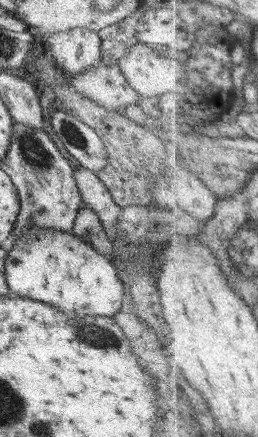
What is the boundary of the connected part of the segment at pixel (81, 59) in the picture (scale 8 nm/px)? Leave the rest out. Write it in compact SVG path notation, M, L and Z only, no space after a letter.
M29 26L47 46L48 54L67 76L76 75L101 61L100 38L95 31L75 27L48 36L39 28Z

